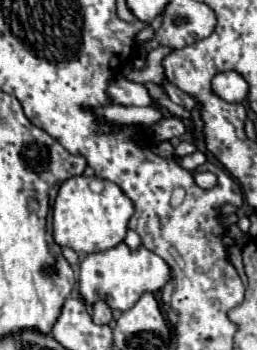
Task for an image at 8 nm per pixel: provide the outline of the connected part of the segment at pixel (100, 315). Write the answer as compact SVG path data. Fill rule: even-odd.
M99 301L99 303L93 307L93 321L95 321L97 325L107 325L111 319L113 319L113 317L111 317L109 305L107 305L105 301Z

